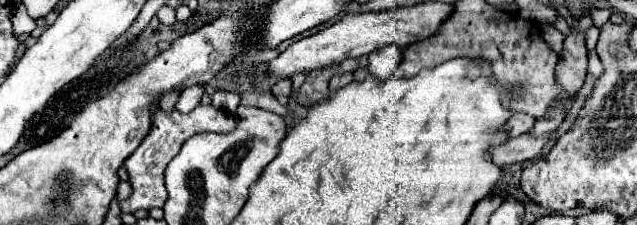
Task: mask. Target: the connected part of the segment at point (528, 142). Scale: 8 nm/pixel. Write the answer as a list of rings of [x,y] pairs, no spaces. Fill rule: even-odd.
[[[523,134],[517,138],[507,138],[505,142],[489,148],[491,162],[495,162],[497,166],[503,166],[503,164],[515,164],[515,162],[531,160],[531,158],[541,154],[541,148],[547,144],[547,140],[551,136],[553,134],[547,134],[547,136]]]

